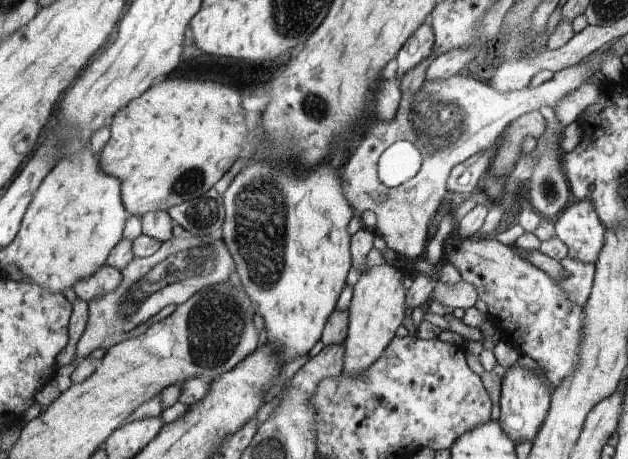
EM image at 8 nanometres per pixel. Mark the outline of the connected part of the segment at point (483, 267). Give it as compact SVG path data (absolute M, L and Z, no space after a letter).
M454 229L444 242L444 253L448 262L460 272L462 279L477 286L481 300L488 304L488 314L497 327L499 340L513 346L521 355L532 358L546 372L555 387L573 375L581 364L585 309L574 303L556 280L538 266L518 256L509 245L498 242L492 235L461 237L458 230Z

